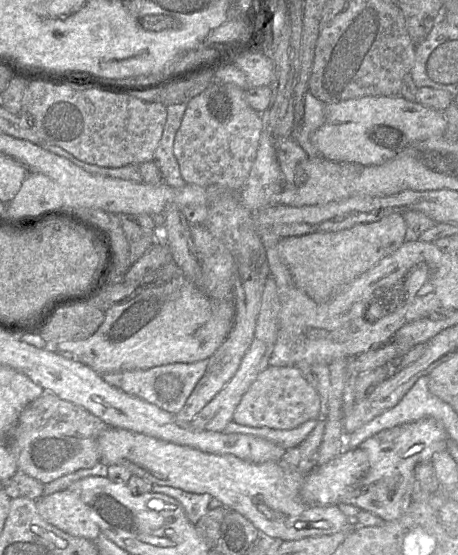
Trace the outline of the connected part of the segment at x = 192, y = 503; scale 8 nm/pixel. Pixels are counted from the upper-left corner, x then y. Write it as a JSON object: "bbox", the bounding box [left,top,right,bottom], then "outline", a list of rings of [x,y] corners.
{"bbox":[151,485,213,525],"outline":[[[153,485],[151,492],[164,494],[177,500],[183,507],[188,520],[193,525],[210,510],[209,503],[213,498],[207,493],[192,493],[179,488],[163,485]]]}

